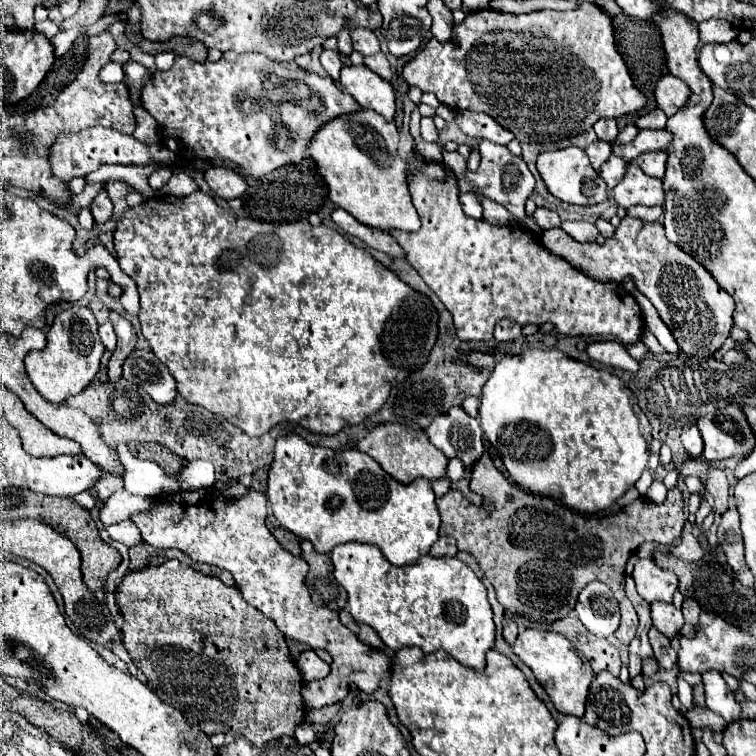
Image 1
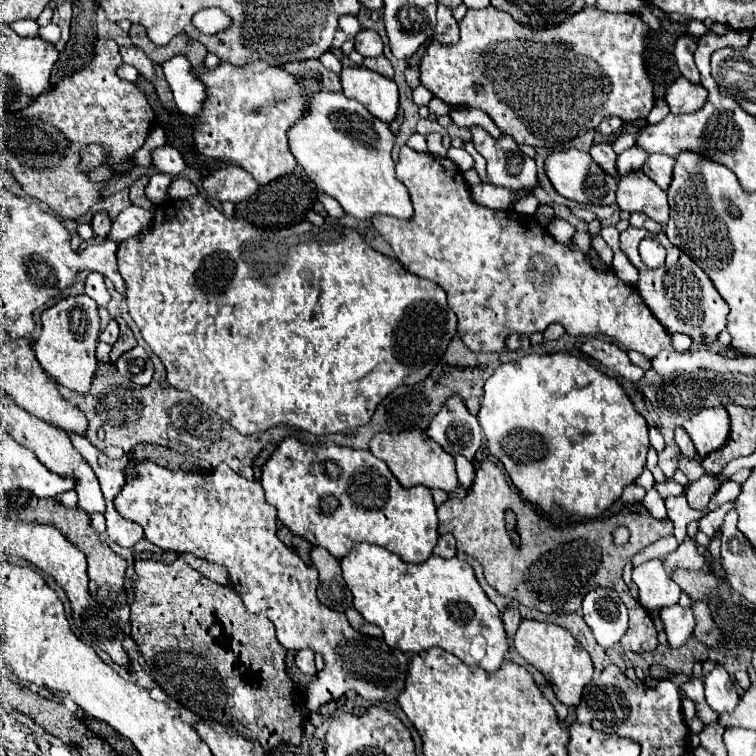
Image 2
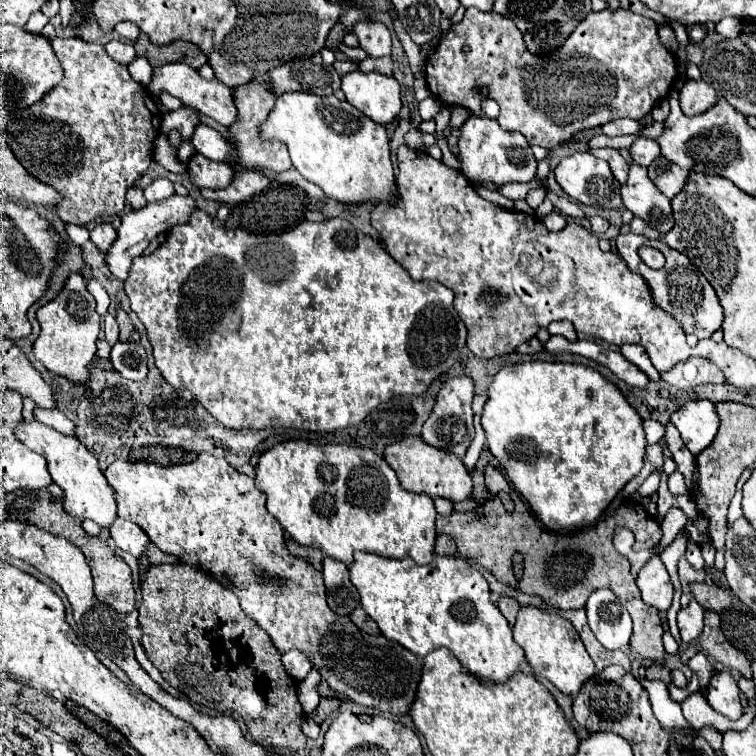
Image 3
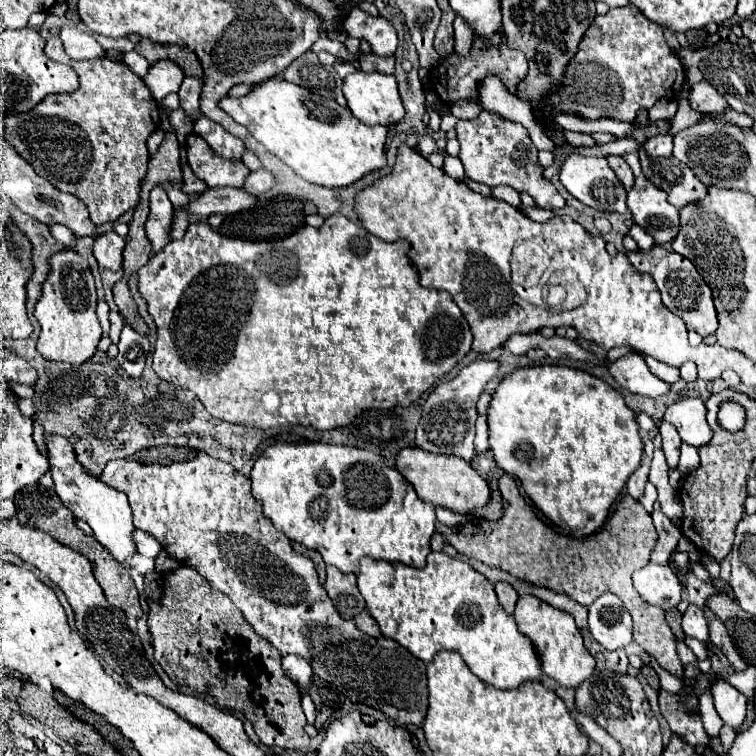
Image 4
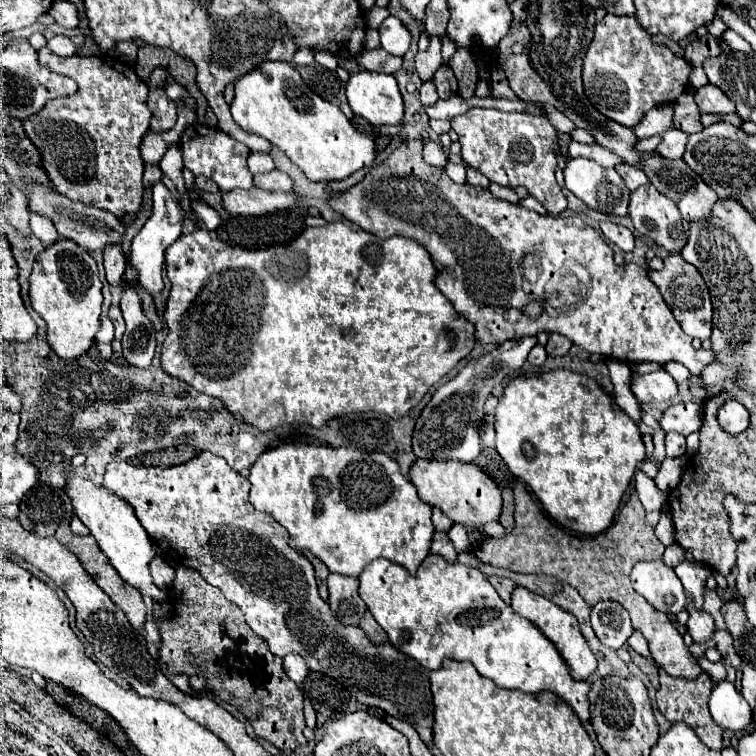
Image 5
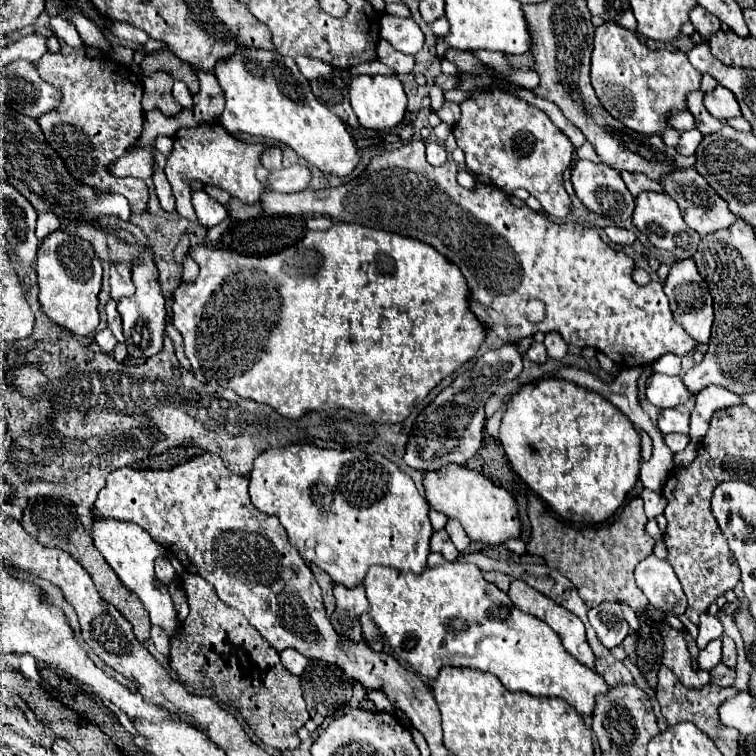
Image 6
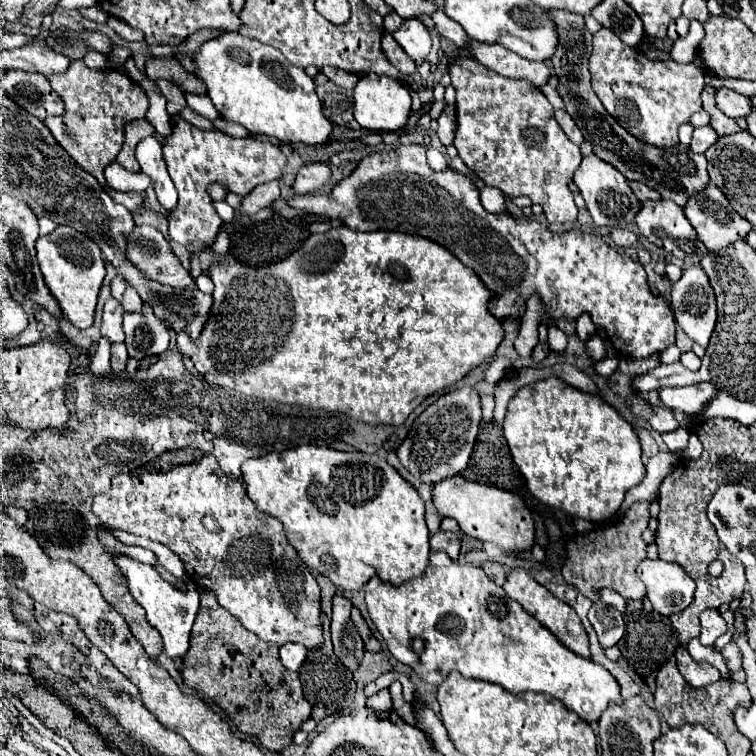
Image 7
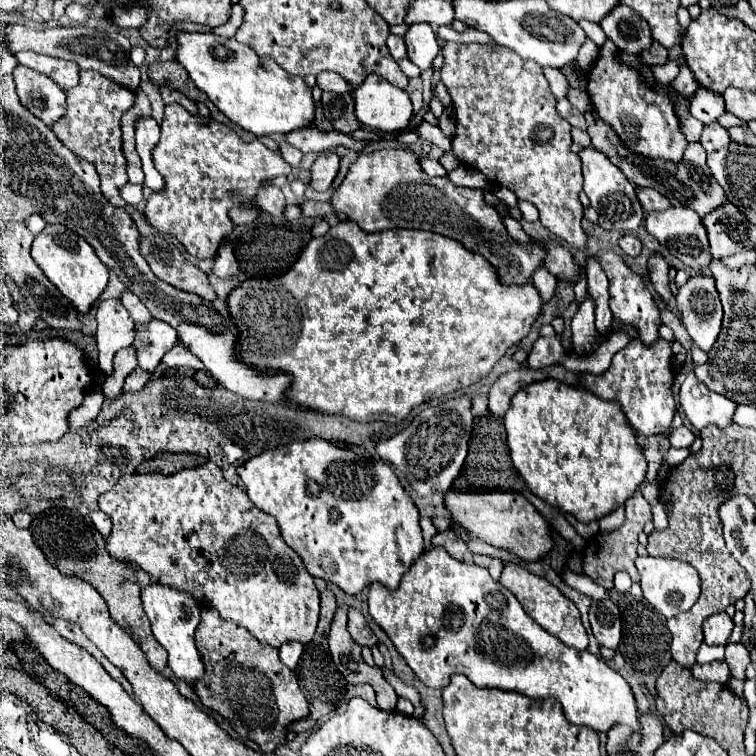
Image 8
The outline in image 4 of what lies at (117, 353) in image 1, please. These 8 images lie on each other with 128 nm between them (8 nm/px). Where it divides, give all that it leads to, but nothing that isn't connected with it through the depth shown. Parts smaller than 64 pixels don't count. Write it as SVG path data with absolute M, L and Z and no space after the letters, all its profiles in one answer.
M120 280L120 282L112 288L112 292L114 292L114 302L116 302L120 314L124 316L124 322L126 322L130 328L134 328L136 332L148 334L148 326L144 324L144 320L142 320L142 318L138 316L138 312L136 312L136 304L134 304L134 300L132 300L132 294L130 294L130 290L128 290L126 280Z

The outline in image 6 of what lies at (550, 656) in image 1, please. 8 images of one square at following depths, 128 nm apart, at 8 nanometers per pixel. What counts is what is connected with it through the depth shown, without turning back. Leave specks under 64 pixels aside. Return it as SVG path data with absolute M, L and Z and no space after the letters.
M512 580L508 592L512 604L526 614L536 616L538 620L546 622L562 640L564 648L584 666L594 668L594 652L586 642L586 632L582 620L550 600L548 596L540 594L538 590L530 588L522 580Z

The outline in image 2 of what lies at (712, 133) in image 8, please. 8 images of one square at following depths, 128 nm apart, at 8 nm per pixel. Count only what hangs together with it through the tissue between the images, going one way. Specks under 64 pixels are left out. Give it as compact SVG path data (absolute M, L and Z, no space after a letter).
M636 146L628 148L626 152L622 152L622 154L616 158L616 172L618 172L618 176L622 178L622 176L626 176L628 172L640 170L646 158L648 158L648 154L646 154L646 152L640 152L640 148L636 148Z

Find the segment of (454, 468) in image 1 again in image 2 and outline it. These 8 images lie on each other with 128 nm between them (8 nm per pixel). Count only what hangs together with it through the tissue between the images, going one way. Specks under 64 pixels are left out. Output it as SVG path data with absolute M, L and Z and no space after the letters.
M458 456L456 458L456 474L458 474L460 486L468 488L472 484L472 480L474 480L474 466L464 456Z

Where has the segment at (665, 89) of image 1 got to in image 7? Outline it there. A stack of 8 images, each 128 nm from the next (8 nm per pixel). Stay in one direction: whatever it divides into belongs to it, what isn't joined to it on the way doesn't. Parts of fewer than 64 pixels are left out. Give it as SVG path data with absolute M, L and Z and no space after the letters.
M718 90L716 92L716 106L728 116L728 118L740 118L740 116L748 116L750 108L750 100L734 90Z

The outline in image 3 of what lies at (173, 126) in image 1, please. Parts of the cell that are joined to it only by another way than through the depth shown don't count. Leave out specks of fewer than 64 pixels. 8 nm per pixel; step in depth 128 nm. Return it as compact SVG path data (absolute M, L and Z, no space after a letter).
M256 74L250 82L240 84L238 88L234 88L232 92L234 96L234 104L238 110L236 122L232 126L228 126L230 136L226 136L226 140L230 144L236 146L236 162L246 168L246 170L270 170L270 172L286 172L292 168L286 144L280 140L264 140L260 136L260 124L268 118L274 102L276 102L276 94L272 92L272 80L268 74Z

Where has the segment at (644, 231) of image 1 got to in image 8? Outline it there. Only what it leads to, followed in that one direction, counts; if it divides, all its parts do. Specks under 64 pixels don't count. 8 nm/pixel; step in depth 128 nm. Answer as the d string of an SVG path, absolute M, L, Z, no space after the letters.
M692 276L678 288L676 306L692 342L708 352L722 326L722 304L712 276Z

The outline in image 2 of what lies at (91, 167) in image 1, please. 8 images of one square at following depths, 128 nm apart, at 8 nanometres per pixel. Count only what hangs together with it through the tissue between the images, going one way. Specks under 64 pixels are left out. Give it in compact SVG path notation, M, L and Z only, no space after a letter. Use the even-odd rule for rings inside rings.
M86 144L86 146L80 150L78 170L80 170L80 172L90 172L90 170L102 166L106 158L108 158L108 148L104 148L102 144ZM160 146L160 148L154 148L150 152L152 156L152 164L164 172L164 174L170 174L170 176L178 176L186 164L184 164L184 158L182 154L174 148L174 146Z

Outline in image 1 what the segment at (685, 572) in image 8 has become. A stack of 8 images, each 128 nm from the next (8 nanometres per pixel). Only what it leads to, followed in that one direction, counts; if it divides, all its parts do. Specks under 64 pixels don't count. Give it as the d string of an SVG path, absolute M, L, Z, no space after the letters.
M638 558L632 578L636 582L638 594L646 602L672 602L672 594L678 588L676 574L656 566L652 558Z

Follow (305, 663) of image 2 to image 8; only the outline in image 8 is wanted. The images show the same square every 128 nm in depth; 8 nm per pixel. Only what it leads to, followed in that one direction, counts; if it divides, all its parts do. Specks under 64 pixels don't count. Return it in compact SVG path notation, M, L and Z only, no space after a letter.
M286 642L280 646L280 660L288 668L294 668L302 656L302 650L304 650L304 646L300 642Z

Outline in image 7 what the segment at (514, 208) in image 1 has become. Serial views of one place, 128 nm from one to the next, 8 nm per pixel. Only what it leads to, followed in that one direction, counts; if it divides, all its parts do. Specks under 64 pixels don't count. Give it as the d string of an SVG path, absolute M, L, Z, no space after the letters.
M458 58L454 64L450 64L448 74L452 78L452 86L456 88L458 128L454 136L454 146L462 162L486 186L494 186L510 198L528 196L532 202L540 204L550 224L552 222L574 222L578 216L578 208L574 204L568 184L574 176L574 170L582 162L582 154L580 154L580 148L568 140L568 136L562 132L562 128L554 120L554 108L546 100L546 96L540 94L532 82L504 78L472 58Z

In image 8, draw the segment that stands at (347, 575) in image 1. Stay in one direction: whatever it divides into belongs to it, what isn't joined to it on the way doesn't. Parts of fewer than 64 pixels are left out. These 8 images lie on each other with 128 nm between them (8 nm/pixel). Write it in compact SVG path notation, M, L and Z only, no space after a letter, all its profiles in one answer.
M436 546L436 548L430 548L428 552L424 552L416 564L402 576L402 582L396 590L388 590L386 586L382 586L380 582L374 582L370 586L370 592L368 592L368 608L370 608L370 616L374 618L374 622L388 634L388 638L392 640L392 644L396 646L398 654L406 660L406 664L414 670L414 674L430 688L444 688L448 686L448 680L452 674L464 674L474 686L482 686L482 688L500 688L500 690L510 690L510 692L520 692L524 696L530 696L530 698L548 698L548 696L554 696L560 704L562 704L562 710L566 714L566 718L572 722L572 724L580 724L580 726L588 726L588 728L594 728L598 732L606 732L606 728L612 728L614 724L626 724L630 728L638 728L638 706L636 706L636 700L632 696L632 690L628 686L628 682L612 668L608 668L598 656L592 656L592 652L584 650L584 652L578 652L574 648L568 648L566 644L562 644L556 636L548 634L546 630L542 630L526 612L524 608L520 606L520 602L516 600L516 596L512 592L508 592L500 582L492 580L492 576L482 568L482 566L468 566L464 562L458 562L454 560L442 546Z

